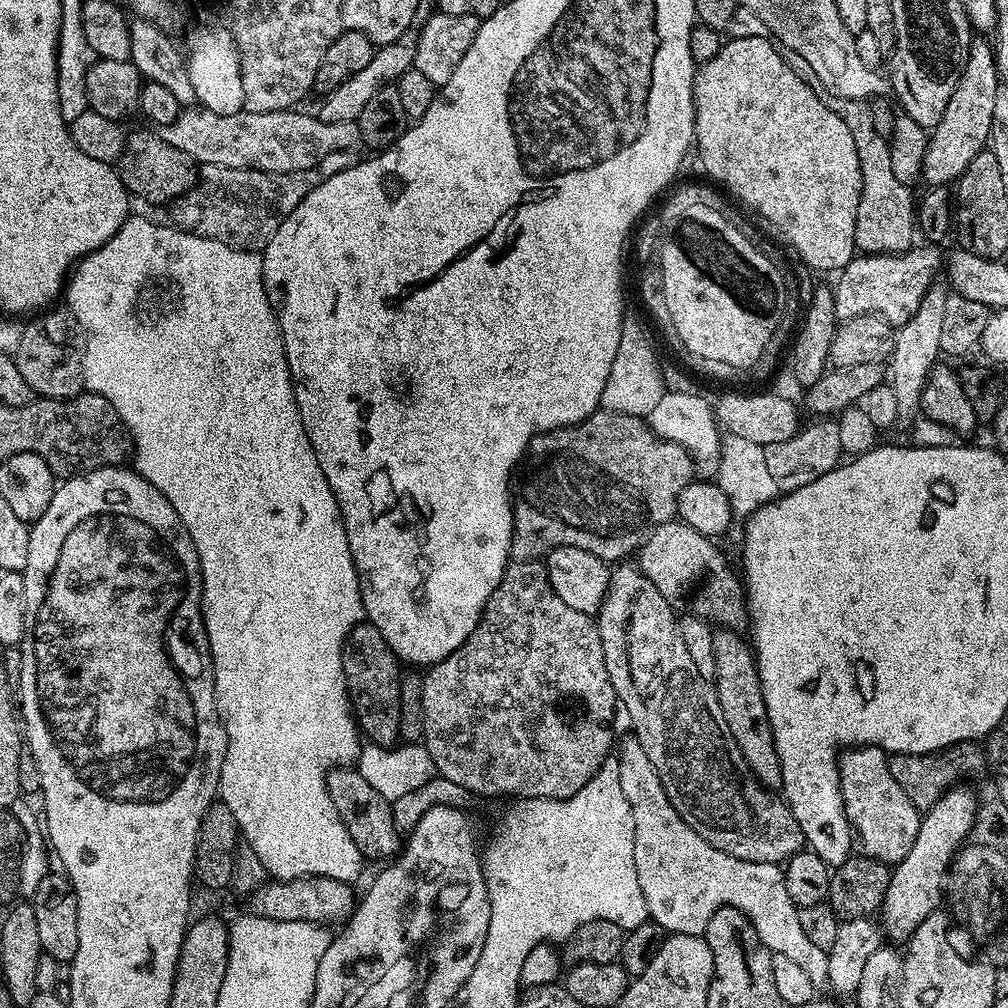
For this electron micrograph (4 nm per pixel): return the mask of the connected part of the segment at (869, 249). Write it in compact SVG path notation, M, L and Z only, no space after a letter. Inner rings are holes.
M863 100L831 101L834 114L850 126L854 137L854 146L858 150L858 166L862 170L862 194L858 202L858 218L854 226L854 238L861 253L873 256L899 254L913 247L912 232L917 231L916 208L913 189L894 178L894 169L890 167L888 141L878 130L874 130L874 118L871 107Z

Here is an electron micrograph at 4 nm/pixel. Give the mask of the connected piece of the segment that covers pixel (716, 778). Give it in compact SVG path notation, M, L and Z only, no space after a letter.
M620 562L611 569L608 590L594 619L598 634L602 638L602 654L606 658L606 674L610 674L610 682L616 691L617 701L622 705L623 711L624 708L628 711L628 716L632 719L632 728L636 731L633 732L634 738L640 743L642 750L646 750L646 758L650 758L650 762L654 762L654 770L658 770L658 778L662 778L666 798L670 798L674 810L678 810L682 822L686 822L686 826L690 826L690 830L698 830L698 834L702 834L702 838L706 838L706 842L710 842L710 846L728 852L734 858L742 858L746 862L783 865L795 852L801 851L805 847L804 835L794 814L775 791L765 788L759 780L745 774L746 765L742 758L742 750L738 750L738 742L734 742L734 738L726 726L726 718L722 718L722 706L718 706L715 687L706 678L702 678L702 674L698 674L697 668L694 667L694 661L690 658L690 653L687 652L686 646L682 642L678 616L673 605L668 603L658 590L658 586L654 586L654 582L650 582L650 578L646 578L646 574L642 574L635 563L628 563L632 562Z

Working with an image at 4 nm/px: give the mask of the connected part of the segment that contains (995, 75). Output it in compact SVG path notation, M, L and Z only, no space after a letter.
M973 35L962 74L958 78L958 86L954 86L954 94L950 94L950 103L946 105L946 114L942 114L942 122L931 129L922 177L925 185L951 185L959 180L966 166L974 162L974 154L989 147L994 122L994 102L998 102L1001 78L996 65L995 47L984 40L987 39L983 35Z

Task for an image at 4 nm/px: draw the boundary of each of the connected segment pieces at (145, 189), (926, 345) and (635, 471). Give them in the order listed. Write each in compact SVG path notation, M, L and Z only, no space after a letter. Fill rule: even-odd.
M136 132L124 141L124 153L118 161L120 180L133 197L145 200L148 204L164 204L176 201L178 197L185 196L198 179L198 165L190 158L190 154L182 154L178 146L170 146L160 135L153 132Z
M939 286L929 288L922 298L918 310L910 318L910 322L901 325L893 339L892 355L888 362L888 374L892 389L898 398L898 412L900 419L913 419L920 407L922 390L925 382L940 358L940 344L942 336L943 313L946 310L946 298L949 293Z
M597 410L593 416L587 416L582 422L571 424L565 428L551 428L548 432L542 432L533 436L532 441L528 444L528 451L522 461L522 467L519 469L518 476L532 476L526 486L524 486L524 498L518 497L520 504L512 504L512 514L515 520L521 526L523 533L527 534L534 541L540 536L535 543L540 546L547 546L549 549L558 547L572 547L574 544L580 544L580 550L589 551L590 554L607 562L620 562L637 551L640 545L644 543L650 526L657 524L668 524L676 516L676 503L686 490L686 486L692 483L694 479L693 456L680 444L672 441L663 440L660 436L649 428L641 417L631 416L630 414L614 414Z

